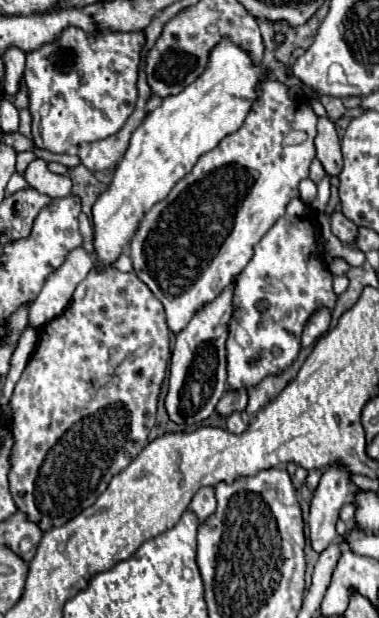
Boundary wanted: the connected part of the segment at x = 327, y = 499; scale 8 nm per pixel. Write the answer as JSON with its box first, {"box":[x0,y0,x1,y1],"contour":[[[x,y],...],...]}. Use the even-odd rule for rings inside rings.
{"box":[309,468,357,554],"contour":[[[327,468],[311,500],[309,512],[309,538],[311,548],[321,554],[337,536],[335,522],[343,504],[353,500],[357,486],[349,480],[349,472],[343,468]]]}

